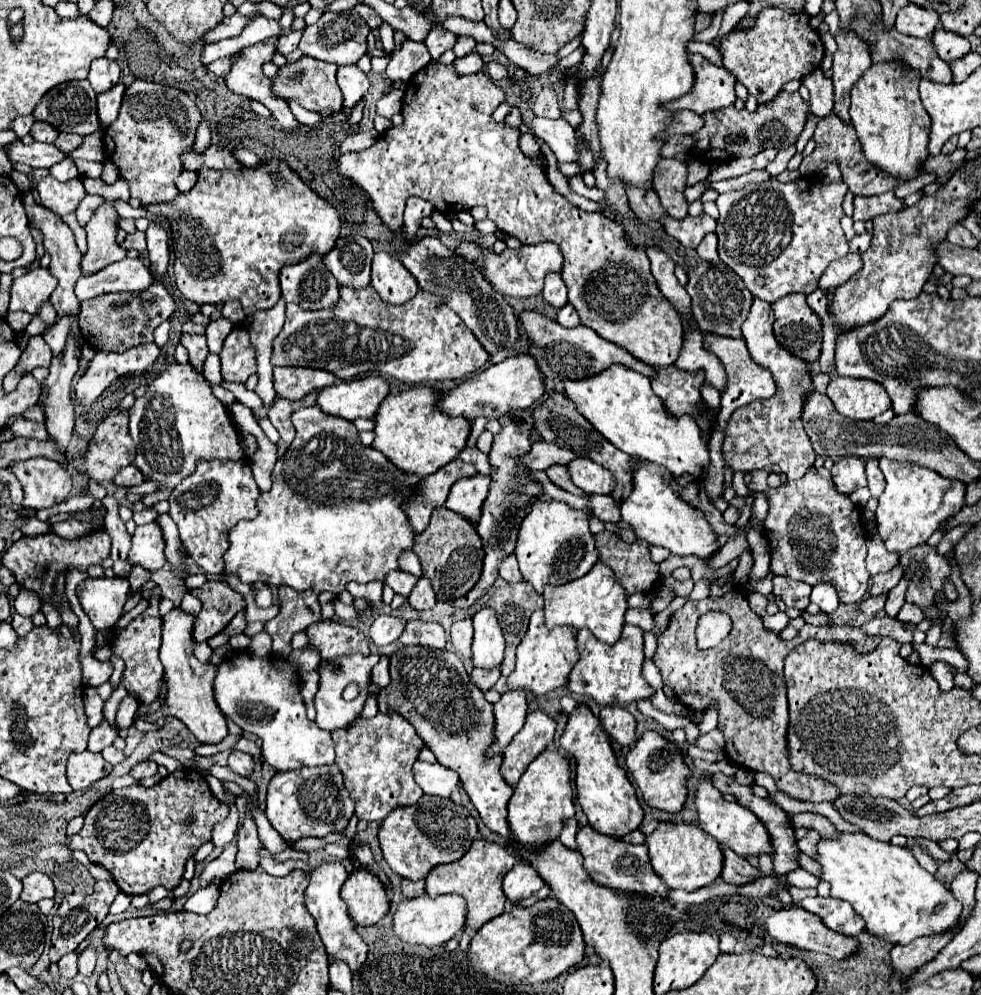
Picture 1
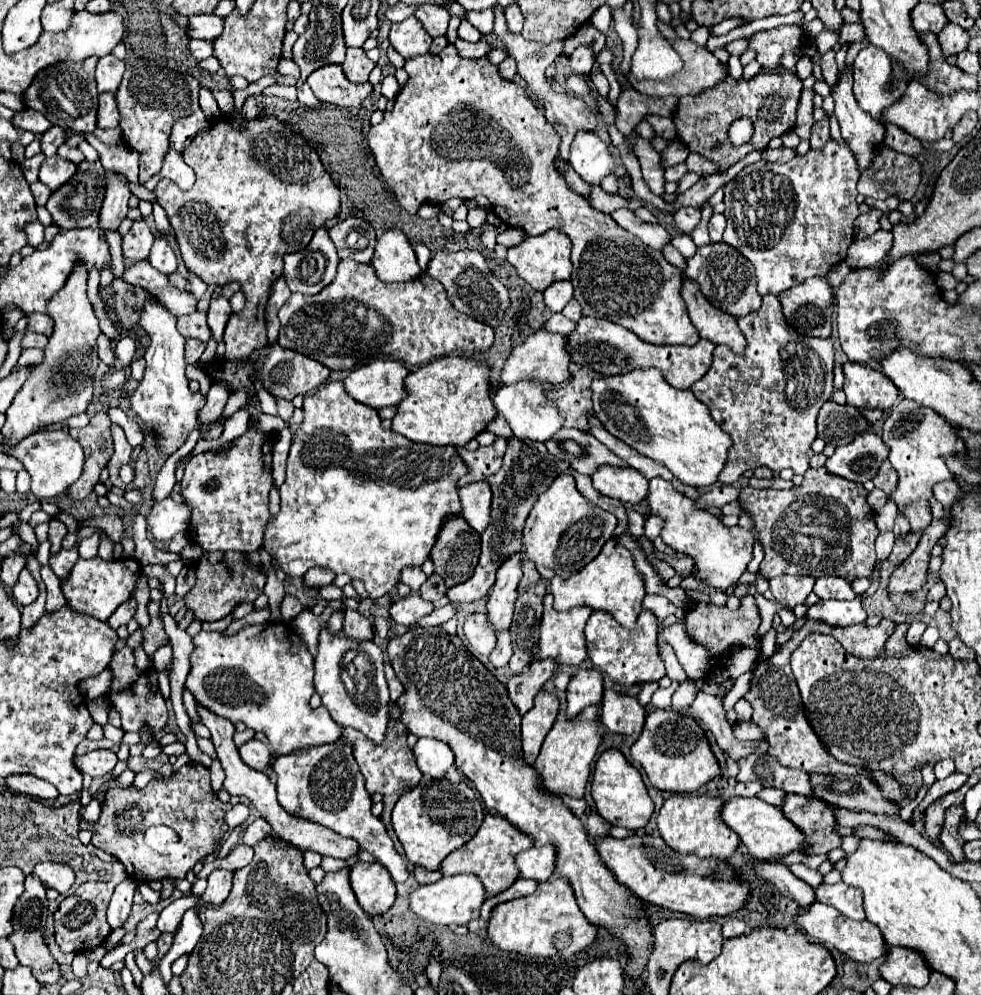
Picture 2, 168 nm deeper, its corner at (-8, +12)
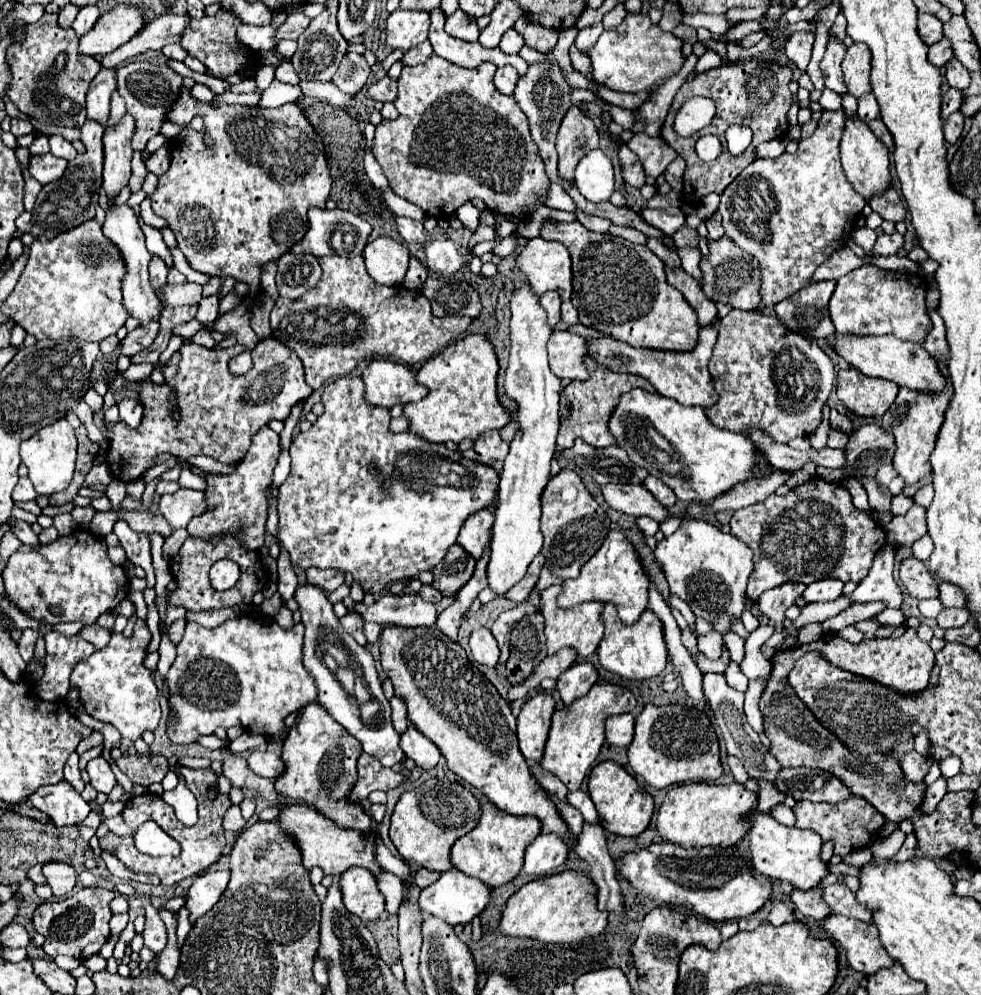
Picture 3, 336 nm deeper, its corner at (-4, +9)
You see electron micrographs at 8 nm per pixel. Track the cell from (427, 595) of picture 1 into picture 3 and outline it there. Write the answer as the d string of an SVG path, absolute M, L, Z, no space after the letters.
M423 585L419 595L421 595L423 601L429 601L429 603L439 603L441 601L441 593L433 585Z

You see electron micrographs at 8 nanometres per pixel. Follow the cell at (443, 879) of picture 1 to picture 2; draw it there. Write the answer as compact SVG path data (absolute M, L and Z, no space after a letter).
M487 814L479 832L465 846L461 846L461 850L451 852L441 862L441 874L443 876L455 876L455 874L467 874L467 872L475 874L483 882L487 896L497 896L519 878L519 872L513 864L515 854L531 846L533 846L533 840L527 834L519 832L515 826L511 826L503 816Z

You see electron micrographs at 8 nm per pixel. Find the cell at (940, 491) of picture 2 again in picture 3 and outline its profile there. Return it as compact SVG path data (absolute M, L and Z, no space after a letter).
M925 485L925 487L917 489L917 493L915 493L911 499L913 499L915 503L927 507L927 505L931 503L931 499L933 499L933 487L931 487L931 485Z

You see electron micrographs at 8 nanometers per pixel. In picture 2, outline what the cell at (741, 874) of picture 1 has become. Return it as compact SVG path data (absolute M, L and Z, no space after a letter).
M749 860L747 864L753 868L753 872L759 878L763 878L765 882L771 882L783 896L787 896L789 900L795 900L801 908L807 908L811 902L815 902L813 888L803 880L795 878L787 866L779 862L759 862L759 860Z

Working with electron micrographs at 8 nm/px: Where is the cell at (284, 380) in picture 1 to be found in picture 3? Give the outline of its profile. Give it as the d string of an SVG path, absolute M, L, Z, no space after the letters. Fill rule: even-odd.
M273 337L261 339L251 351L253 369L247 375L233 377L227 369L231 357L239 355L239 345L231 349L211 351L199 345L181 345L179 371L163 385L151 381L139 381L135 391L145 409L143 421L137 429L127 427L123 421L107 425L109 451L107 465L115 479L129 483L141 479L147 469L155 465L161 453L189 459L195 455L207 455L219 463L239 463L247 453L253 435L271 419L285 421L291 407L305 401L311 395L311 387L305 383L303 363L299 357ZM175 395L175 405L169 397ZM173 409L179 411L179 421L173 419Z

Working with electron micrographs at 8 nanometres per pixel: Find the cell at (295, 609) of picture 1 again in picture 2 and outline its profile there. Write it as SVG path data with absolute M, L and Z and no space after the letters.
M311 568L307 574L305 574L305 586L309 590L321 590L325 586L329 586L333 582L335 574L331 570L325 570L325 568Z

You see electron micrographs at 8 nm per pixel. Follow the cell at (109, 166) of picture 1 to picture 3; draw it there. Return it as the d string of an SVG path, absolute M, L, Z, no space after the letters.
M117 91L115 95L111 95L111 117L109 117L107 125L113 125L121 117L121 113L125 113L125 101Z

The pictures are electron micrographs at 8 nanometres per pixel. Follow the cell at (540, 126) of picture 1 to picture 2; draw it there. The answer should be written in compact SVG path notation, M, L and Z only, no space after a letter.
M579 130L571 144L571 166L589 184L599 184L603 176L613 172L613 158L607 144L595 134Z

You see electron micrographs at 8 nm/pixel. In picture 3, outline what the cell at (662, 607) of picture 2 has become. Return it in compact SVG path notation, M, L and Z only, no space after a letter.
M730 660L729 667L725 671L725 677L728 685L740 692L745 693L748 687L749 680L742 673L739 664Z

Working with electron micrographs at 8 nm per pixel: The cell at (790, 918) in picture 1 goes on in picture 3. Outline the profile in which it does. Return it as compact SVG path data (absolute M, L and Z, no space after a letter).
M831 915L825 919L823 931L833 941L841 943L841 947L847 951L849 965L867 977L895 963L883 945L879 945L879 931L873 923L861 923L851 917Z

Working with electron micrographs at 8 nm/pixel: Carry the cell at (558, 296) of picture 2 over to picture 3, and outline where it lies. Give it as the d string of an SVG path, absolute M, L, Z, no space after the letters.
M549 291L545 295L541 295L541 305L543 309L547 311L547 323L551 325L551 329L561 321L561 315L559 315L559 305L561 305L561 299L557 293Z

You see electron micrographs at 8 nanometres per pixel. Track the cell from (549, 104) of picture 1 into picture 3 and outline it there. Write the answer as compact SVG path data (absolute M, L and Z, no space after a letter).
M595 23L595 25L591 25L591 27L585 27L585 29L579 31L579 35L577 35L577 39L575 39L575 45L577 45L583 53L587 53L587 49L591 49L591 47L595 45L595 41L599 39L601 33L603 33L603 23Z

